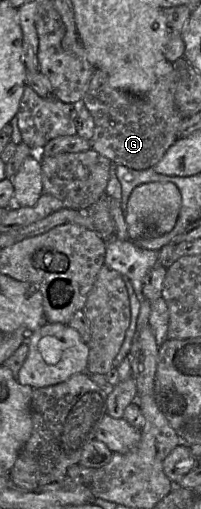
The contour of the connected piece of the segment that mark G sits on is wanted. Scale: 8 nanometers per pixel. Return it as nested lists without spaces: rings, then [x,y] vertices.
[[[170,62],[165,67],[165,74],[144,95],[133,95],[111,87],[107,74],[95,70],[81,102],[94,120],[94,133],[90,140],[93,150],[114,165],[134,170],[153,168],[179,139],[179,127],[184,118],[175,106],[175,89],[175,70]]]

